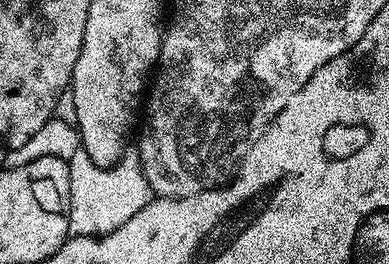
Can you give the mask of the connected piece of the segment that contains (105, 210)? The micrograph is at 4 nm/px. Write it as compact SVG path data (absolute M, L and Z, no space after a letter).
M129 149L125 151L121 159L112 164L111 167L94 165L94 161L90 161L87 153L81 150L78 153L74 153L74 157L68 160L68 168L70 169L69 236L94 235L103 237L114 233L114 229L126 225L126 221L130 221L130 217L134 217L134 213L138 213L138 209L145 207L154 197L154 193L140 168L139 150Z

